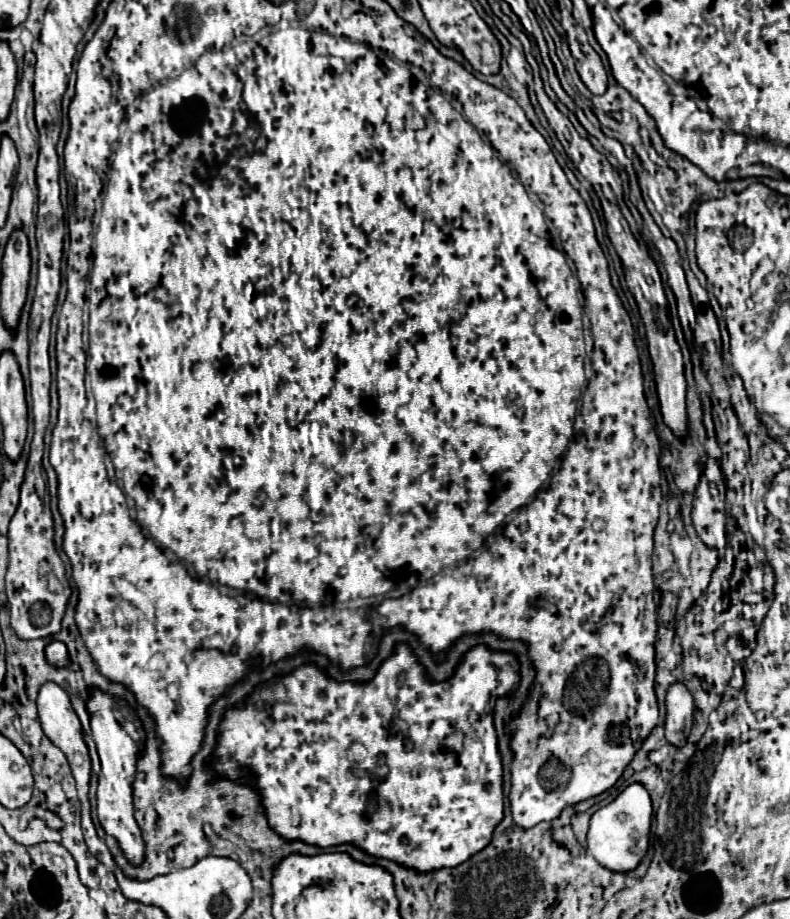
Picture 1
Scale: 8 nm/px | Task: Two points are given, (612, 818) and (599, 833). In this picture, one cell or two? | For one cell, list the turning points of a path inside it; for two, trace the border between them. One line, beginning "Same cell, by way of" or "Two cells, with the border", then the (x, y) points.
Same cell, by way of (604, 825)

